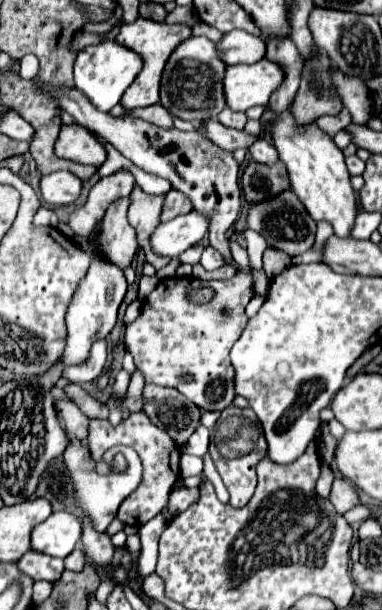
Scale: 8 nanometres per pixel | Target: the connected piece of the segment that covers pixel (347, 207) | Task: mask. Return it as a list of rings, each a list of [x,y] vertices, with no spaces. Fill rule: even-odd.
[[[290,109],[274,117],[270,135],[280,161],[284,161],[288,169],[292,191],[296,191],[296,195],[302,199],[312,219],[330,221],[336,235],[350,237],[350,229],[358,211],[356,211],[356,193],[350,185],[350,173],[346,169],[342,149],[338,149],[334,139],[326,131],[322,131],[316,123],[306,123],[306,125],[296,123]]]

